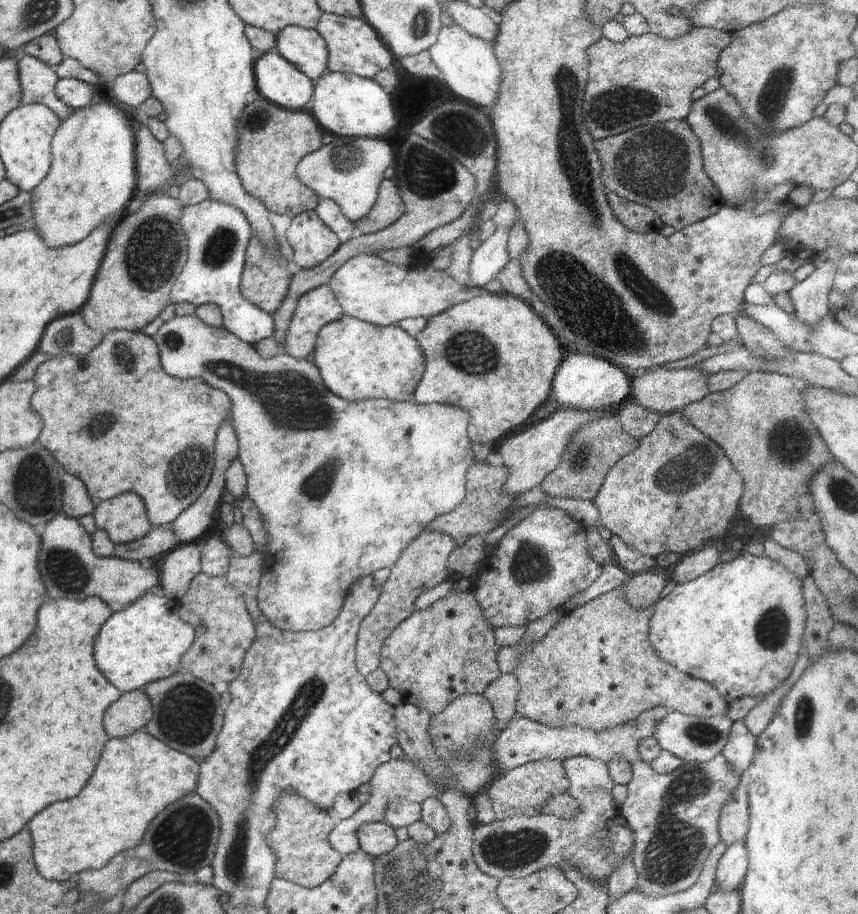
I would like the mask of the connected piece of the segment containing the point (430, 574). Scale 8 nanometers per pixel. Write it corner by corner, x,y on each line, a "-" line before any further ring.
424,529
405,549
400,555
400,558
391,567
391,574
389,578
380,588
380,594
377,598
374,608
364,617
361,622
359,633
357,636
355,663
358,672
366,677
370,672
374,672
379,667
379,660
381,655
381,648
383,642
392,634
392,631
400,622
408,618
414,612
413,604
418,598
418,595
424,591
439,585
446,580
446,561
450,553
456,548
454,539
446,533
440,531
431,531

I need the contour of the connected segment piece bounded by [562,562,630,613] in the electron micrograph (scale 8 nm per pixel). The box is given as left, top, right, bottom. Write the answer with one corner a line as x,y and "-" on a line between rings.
616,562
603,566
598,578
587,589
584,589
584,592
569,598
562,606
562,609
565,613
569,613
601,594
622,587
628,578
630,578
630,574

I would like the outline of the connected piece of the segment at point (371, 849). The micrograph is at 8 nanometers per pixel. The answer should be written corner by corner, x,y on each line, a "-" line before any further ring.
384,822
364,823
359,826
356,836
361,849
375,859
390,854
397,847
399,841
394,830

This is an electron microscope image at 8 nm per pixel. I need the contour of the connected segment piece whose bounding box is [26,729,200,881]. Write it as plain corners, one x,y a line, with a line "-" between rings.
146,729
120,738
109,738
104,747
104,760
100,760
92,784
88,784
88,788
84,786
71,799
46,807
26,824
34,837
34,857
39,872
51,881
68,881
72,874
106,867
119,852
138,847
159,812
195,792
199,768
199,760
167,747

